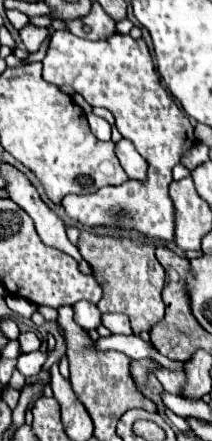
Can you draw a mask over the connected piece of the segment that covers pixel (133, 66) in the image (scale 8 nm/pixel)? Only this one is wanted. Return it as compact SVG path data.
M66 29L54 31L50 49L42 63L44 79L48 83L58 87L70 85L92 107L108 109L116 119L116 129L120 135L132 141L138 153L146 157L150 165L146 185L126 181L126 185L102 187L90 195L66 195L62 199L62 207L66 209L68 217L88 227L108 225L136 229L150 239L174 241L174 205L168 195L168 185L172 183L172 167L180 161L180 155L196 143L196 137L194 127L184 111L162 87L144 39L114 33L102 41L88 41L68 33Z

